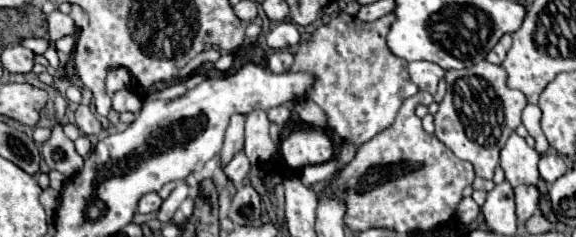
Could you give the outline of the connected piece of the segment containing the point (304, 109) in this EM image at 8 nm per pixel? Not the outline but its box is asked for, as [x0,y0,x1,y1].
[295,100,327,128]

